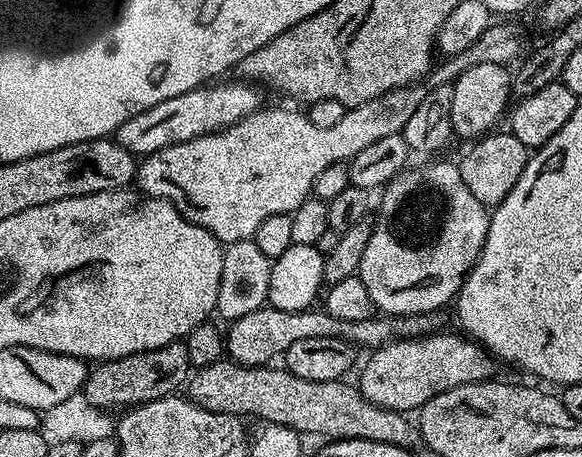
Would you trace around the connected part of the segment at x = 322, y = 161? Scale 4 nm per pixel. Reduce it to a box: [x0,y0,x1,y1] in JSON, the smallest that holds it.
[136,24,522,244]

